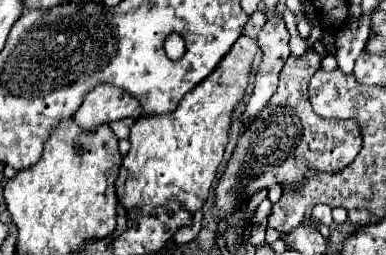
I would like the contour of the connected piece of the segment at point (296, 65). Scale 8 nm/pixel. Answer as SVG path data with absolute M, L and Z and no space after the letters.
M313 50L303 56L291 56L281 74L277 92L271 96L269 104L259 112L257 120L249 122L247 130L241 134L231 160L227 162L221 180L215 188L213 218L223 222L223 218L237 212L253 194L259 190L269 190L273 184L301 188L305 182L305 172L341 172L361 150L361 128L353 120L327 120L313 112L307 96L307 86L311 76L319 70L321 56Z

